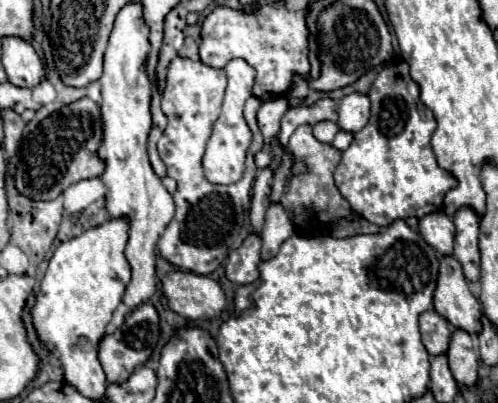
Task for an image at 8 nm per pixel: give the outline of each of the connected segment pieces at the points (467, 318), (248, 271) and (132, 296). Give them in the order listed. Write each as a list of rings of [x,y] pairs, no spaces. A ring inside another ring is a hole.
[[[452,256],[440,258],[440,276],[434,292],[434,310],[454,328],[472,336],[482,332],[482,306],[470,292],[460,264]]]
[[[250,234],[244,244],[226,258],[226,278],[238,286],[260,278],[260,238]]]
[[[128,2],[118,12],[104,54],[104,74],[100,78],[104,142],[98,154],[106,162],[106,170],[102,174],[102,180],[108,186],[106,210],[110,218],[118,218],[118,216],[130,218],[130,240],[126,244],[126,260],[132,268],[132,280],[126,286],[126,294],[124,294],[124,304],[130,310],[140,306],[154,294],[156,242],[174,214],[172,194],[162,186],[162,180],[154,174],[146,152],[148,134],[152,130],[152,114],[150,114],[152,86],[146,72],[146,62],[152,44],[150,44],[150,26],[146,24],[142,12],[144,6],[140,2]]]

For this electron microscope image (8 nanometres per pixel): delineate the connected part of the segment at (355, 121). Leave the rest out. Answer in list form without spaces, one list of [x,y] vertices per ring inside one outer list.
[[[352,92],[340,100],[340,118],[338,126],[348,132],[358,132],[366,126],[370,118],[370,100],[368,94]]]

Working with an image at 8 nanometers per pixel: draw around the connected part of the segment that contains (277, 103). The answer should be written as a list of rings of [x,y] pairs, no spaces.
[[[282,96],[272,98],[272,100],[262,100],[262,106],[258,108],[258,126],[262,130],[266,146],[278,134],[280,120],[282,120],[286,110],[288,110],[288,100],[282,98]]]

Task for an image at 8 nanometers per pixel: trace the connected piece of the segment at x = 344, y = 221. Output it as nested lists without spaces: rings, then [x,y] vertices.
[[[300,126],[290,138],[288,150],[292,152],[294,158],[298,158],[302,164],[306,164],[306,172],[298,174],[290,180],[288,192],[282,196],[280,204],[288,212],[296,234],[302,236],[312,236],[312,234],[330,234],[336,238],[346,238],[354,234],[376,234],[382,232],[380,226],[370,224],[364,220],[360,214],[356,214],[350,204],[342,198],[342,194],[334,186],[334,170],[342,158],[342,152],[336,150],[332,144],[324,144],[314,138],[310,126]]]

